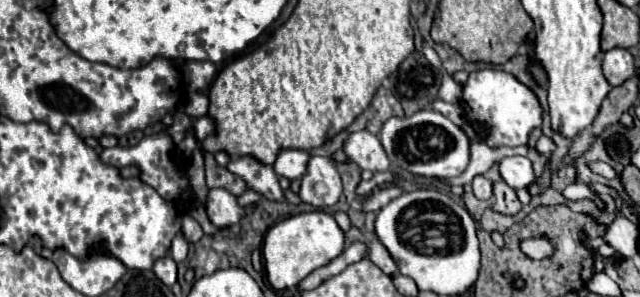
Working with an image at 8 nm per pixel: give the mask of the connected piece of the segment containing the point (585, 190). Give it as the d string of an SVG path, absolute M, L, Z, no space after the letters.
M571 184L563 190L563 195L569 200L591 199L600 209L605 208L605 204L590 190L586 184Z

